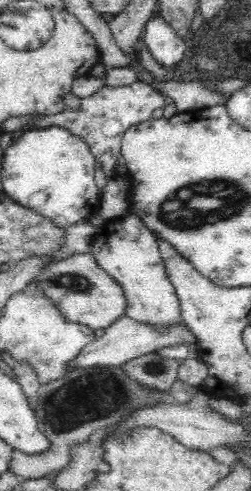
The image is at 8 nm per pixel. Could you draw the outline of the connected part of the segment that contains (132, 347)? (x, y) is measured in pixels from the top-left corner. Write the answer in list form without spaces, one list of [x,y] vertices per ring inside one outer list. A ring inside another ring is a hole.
[[[127,315],[115,320],[101,337],[93,339],[82,351],[68,364],[70,370],[77,368],[91,368],[93,366],[123,366],[126,362],[139,358],[165,346],[177,346],[182,342],[191,342],[195,347],[195,335],[184,325],[169,326],[169,328],[159,328],[158,326],[147,326],[146,324],[135,322]]]

